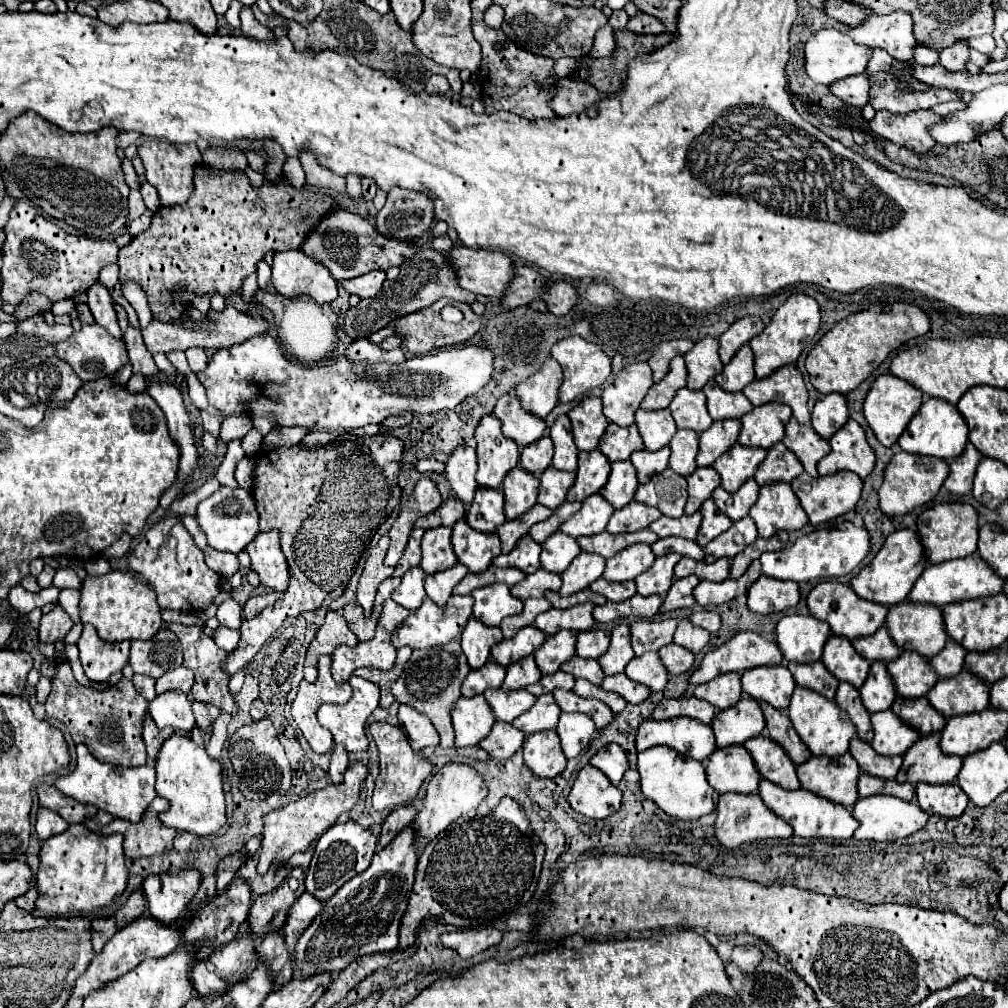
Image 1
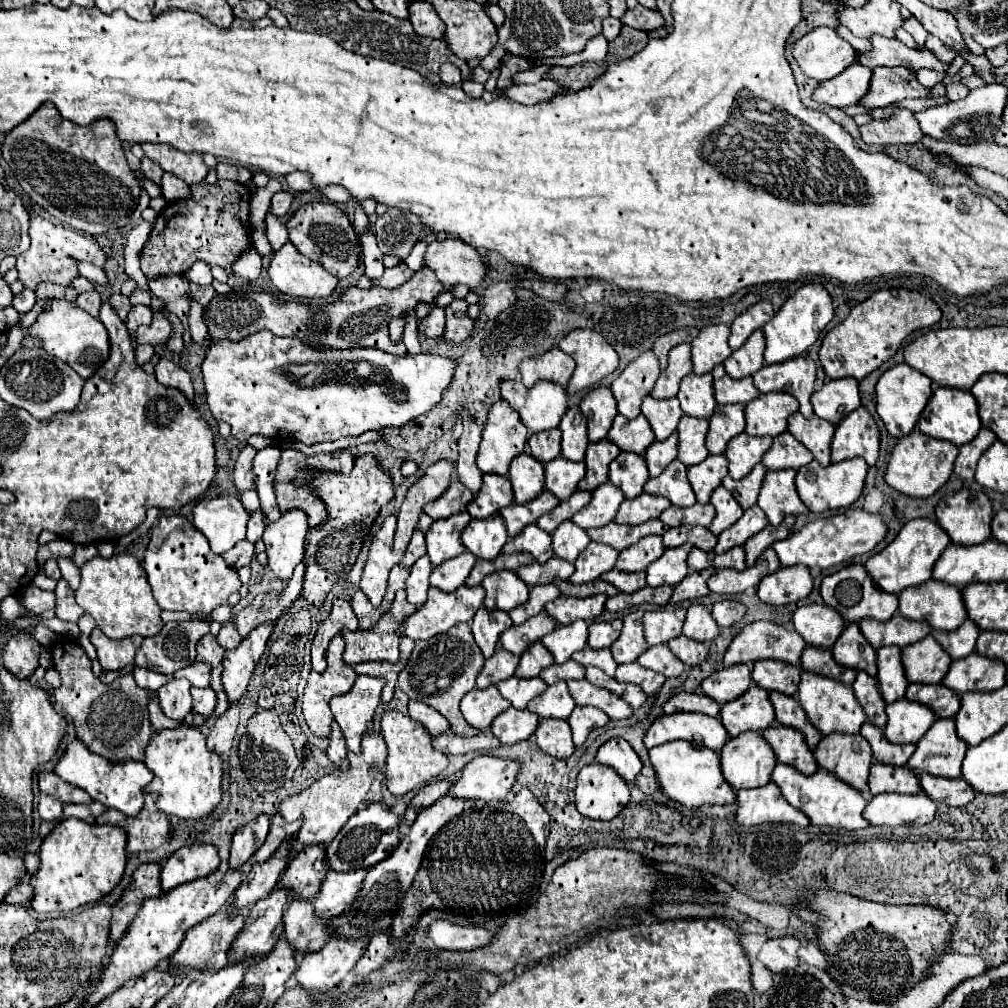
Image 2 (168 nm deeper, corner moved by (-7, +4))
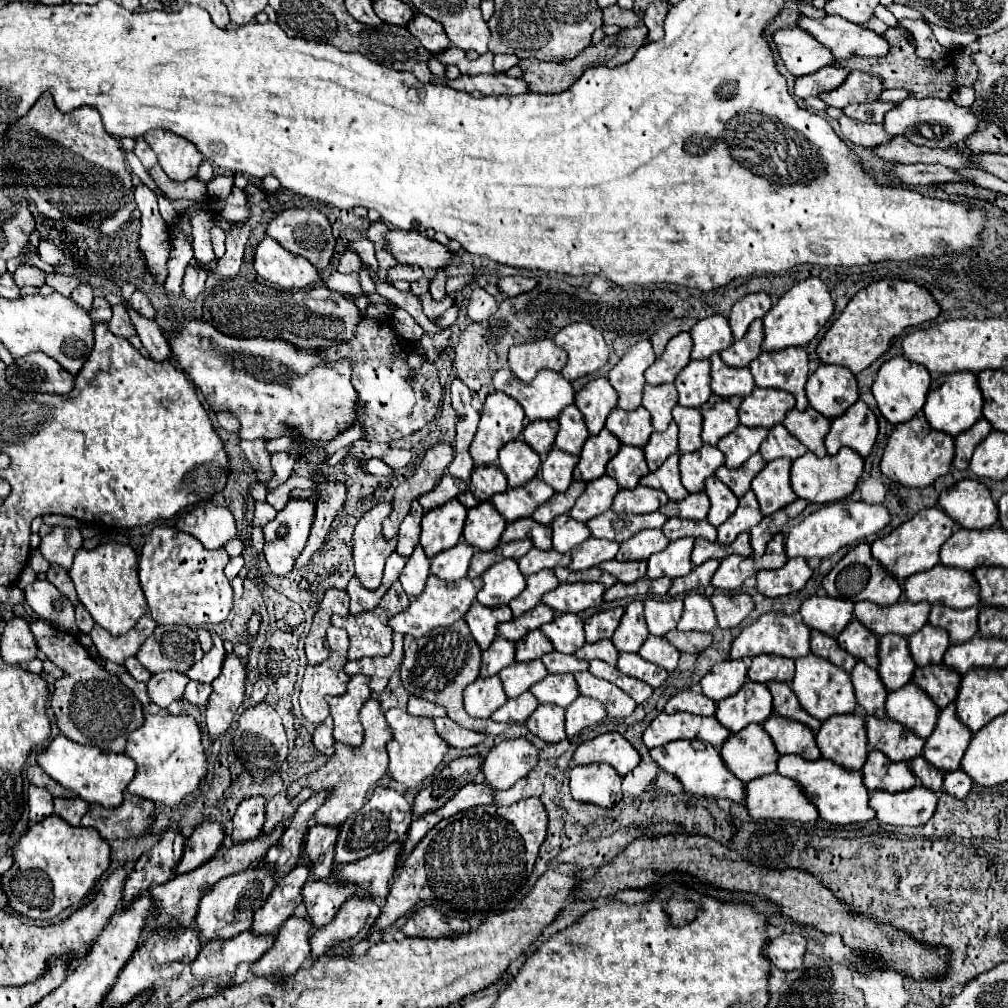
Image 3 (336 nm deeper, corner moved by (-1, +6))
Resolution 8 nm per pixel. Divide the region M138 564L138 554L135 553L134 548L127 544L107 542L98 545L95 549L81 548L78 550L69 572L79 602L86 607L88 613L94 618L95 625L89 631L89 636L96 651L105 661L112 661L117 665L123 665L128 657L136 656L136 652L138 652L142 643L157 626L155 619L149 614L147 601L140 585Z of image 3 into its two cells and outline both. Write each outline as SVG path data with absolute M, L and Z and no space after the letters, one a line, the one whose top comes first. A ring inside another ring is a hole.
M116 542L100 544L91 550L81 548L75 553L69 575L78 600L94 618L95 624L109 631L112 636L124 635L144 615L149 614L140 585L138 564L138 554L134 548Z
M150 614L144 615L130 631L118 637L95 624L89 631L94 647L105 661L123 665L128 657L136 656L145 639L156 629L157 623Z

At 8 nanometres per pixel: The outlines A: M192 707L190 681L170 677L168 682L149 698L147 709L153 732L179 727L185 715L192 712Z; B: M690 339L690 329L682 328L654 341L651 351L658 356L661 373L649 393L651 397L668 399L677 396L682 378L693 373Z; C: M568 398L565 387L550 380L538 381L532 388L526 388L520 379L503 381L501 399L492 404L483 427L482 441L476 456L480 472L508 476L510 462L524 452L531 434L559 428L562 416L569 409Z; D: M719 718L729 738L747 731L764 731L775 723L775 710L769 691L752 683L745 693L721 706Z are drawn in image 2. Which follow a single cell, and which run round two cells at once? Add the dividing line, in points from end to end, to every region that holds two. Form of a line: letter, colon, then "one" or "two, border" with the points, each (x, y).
A: two, border (156, 693), (161, 710), (169, 718), (179, 723)
B: two, border (689, 342), (679, 342), (669, 352), (667, 364), (662, 370)
C: two, border (501, 398), (504, 398), (517, 412), (521, 422), (530, 434)
D: one

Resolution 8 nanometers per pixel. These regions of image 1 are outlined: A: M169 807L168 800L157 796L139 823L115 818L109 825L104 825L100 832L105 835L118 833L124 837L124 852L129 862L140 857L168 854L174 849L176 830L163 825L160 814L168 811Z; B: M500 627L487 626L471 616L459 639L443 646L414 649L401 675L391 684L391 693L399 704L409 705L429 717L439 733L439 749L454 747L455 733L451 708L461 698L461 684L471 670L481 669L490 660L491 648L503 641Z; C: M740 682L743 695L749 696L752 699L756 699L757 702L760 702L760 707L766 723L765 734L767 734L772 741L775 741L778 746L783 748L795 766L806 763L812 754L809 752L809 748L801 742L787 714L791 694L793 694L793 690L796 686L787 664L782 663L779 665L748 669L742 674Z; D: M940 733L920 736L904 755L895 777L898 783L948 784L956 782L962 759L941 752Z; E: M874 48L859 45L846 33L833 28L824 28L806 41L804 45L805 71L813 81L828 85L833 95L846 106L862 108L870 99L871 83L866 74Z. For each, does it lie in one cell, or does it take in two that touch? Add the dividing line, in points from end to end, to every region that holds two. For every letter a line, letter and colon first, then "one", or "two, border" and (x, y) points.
A: one
B: two, border (459, 639), (465, 660), (472, 669)
C: two, border (760, 702), (768, 702), (775, 708), (786, 712)
D: one
E: two, border (865, 74), (846, 76), (843, 79), (835, 80), (829, 86)

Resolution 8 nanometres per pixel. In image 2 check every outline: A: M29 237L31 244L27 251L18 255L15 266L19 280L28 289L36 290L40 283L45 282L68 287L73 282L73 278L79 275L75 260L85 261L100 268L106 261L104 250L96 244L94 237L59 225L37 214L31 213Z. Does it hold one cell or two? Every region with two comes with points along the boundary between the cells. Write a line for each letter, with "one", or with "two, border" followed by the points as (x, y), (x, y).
A: one

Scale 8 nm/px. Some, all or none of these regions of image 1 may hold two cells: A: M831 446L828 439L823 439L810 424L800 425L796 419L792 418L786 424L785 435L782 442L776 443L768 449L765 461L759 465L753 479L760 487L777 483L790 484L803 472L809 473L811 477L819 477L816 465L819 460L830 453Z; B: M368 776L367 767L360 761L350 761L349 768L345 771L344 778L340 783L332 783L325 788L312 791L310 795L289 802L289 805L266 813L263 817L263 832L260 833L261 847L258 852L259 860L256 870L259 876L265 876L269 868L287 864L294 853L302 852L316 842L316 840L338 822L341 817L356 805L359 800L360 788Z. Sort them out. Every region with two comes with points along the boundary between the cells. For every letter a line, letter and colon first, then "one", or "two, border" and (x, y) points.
A: two, border (781, 442), (794, 454), (804, 471)
B: one

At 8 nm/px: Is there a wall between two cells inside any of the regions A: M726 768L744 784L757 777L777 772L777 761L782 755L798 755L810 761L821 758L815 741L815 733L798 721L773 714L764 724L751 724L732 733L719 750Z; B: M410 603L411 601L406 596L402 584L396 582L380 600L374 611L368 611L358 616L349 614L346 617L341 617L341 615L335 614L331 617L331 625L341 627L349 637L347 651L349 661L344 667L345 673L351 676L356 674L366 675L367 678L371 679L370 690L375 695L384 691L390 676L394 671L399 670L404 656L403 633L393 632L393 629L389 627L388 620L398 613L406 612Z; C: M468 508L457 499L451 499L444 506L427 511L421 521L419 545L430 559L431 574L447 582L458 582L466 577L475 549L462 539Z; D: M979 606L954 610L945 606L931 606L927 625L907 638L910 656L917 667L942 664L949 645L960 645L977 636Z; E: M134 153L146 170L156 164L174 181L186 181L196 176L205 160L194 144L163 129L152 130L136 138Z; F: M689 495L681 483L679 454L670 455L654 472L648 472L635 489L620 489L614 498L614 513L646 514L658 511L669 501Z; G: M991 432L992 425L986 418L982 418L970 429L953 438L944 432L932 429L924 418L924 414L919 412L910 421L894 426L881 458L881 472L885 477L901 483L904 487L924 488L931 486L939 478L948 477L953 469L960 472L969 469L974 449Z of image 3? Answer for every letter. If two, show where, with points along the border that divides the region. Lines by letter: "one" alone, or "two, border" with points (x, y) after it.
A: two, border (761, 724), (760, 726), (781, 755)
B: two, border (393, 632), (392, 648), (388, 654), (364, 656), (349, 660)
C: two, border (461, 539), (449, 548), (441, 550), (430, 559)
D: two, border (927, 624), (942, 628), (951, 643)
E: two, border (143, 136), (143, 140), (155, 155), (158, 163)
F: two, border (639, 484), (658, 488), (668, 499)
G: two, border (954, 438), (954, 454), (952, 469)

